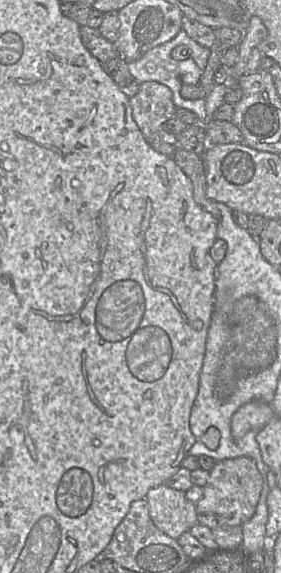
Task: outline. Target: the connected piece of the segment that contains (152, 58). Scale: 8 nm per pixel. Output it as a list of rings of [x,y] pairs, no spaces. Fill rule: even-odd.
[[[183,29],[170,41],[163,43],[149,50],[140,59],[128,63],[131,76],[139,83],[155,81],[167,86],[173,94],[173,102],[176,107],[192,111],[199,118],[199,125],[205,125],[208,121],[206,113],[206,100],[187,100],[181,96],[181,89],[184,85],[196,85],[204,72],[210,55],[210,49],[201,46],[194,41]],[[180,45],[185,45],[190,50],[191,58],[184,61],[177,61],[171,57],[172,50]]]

